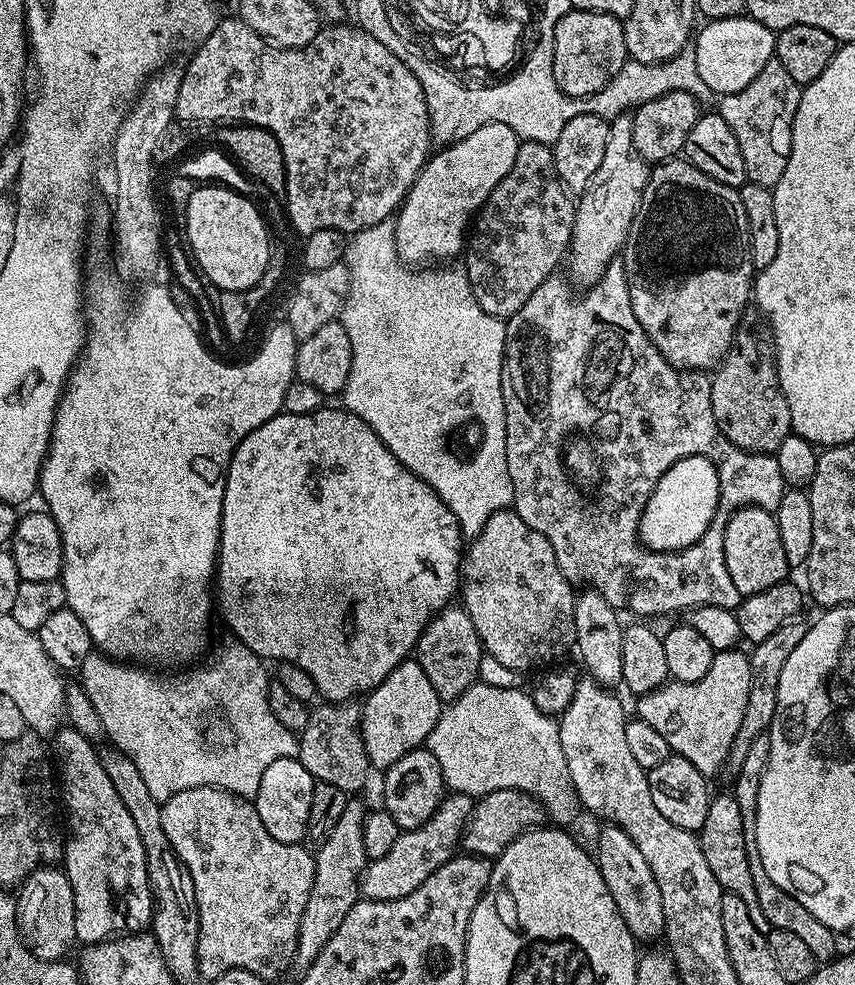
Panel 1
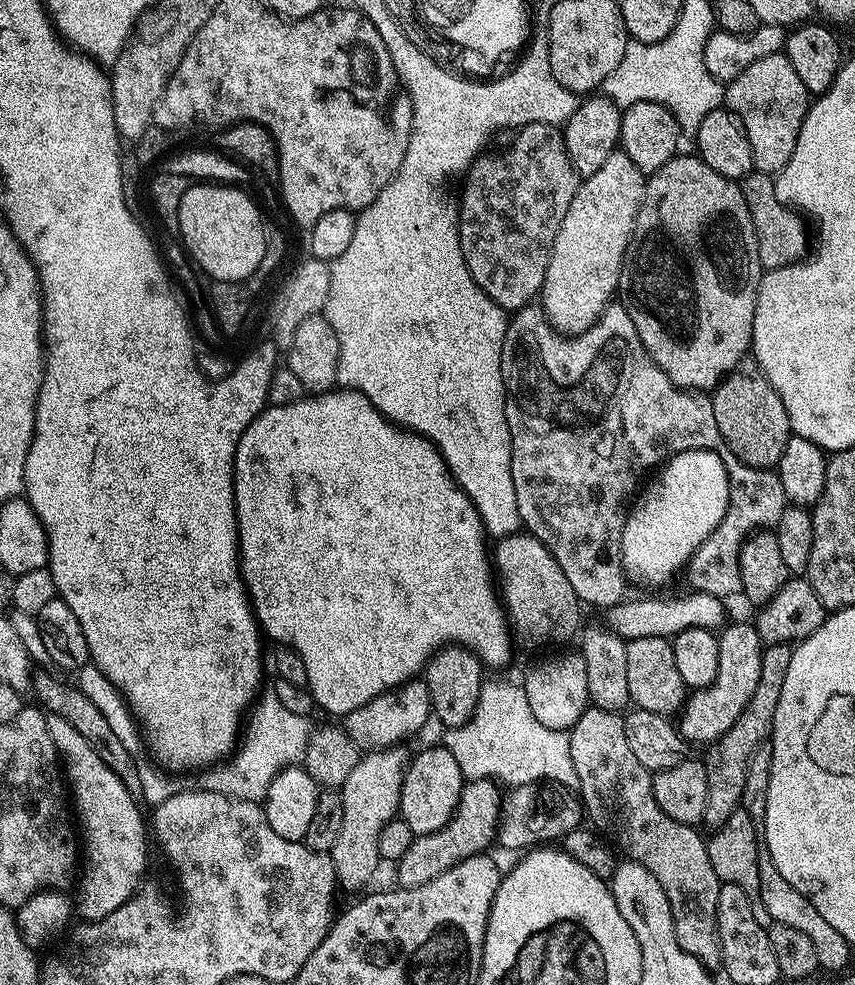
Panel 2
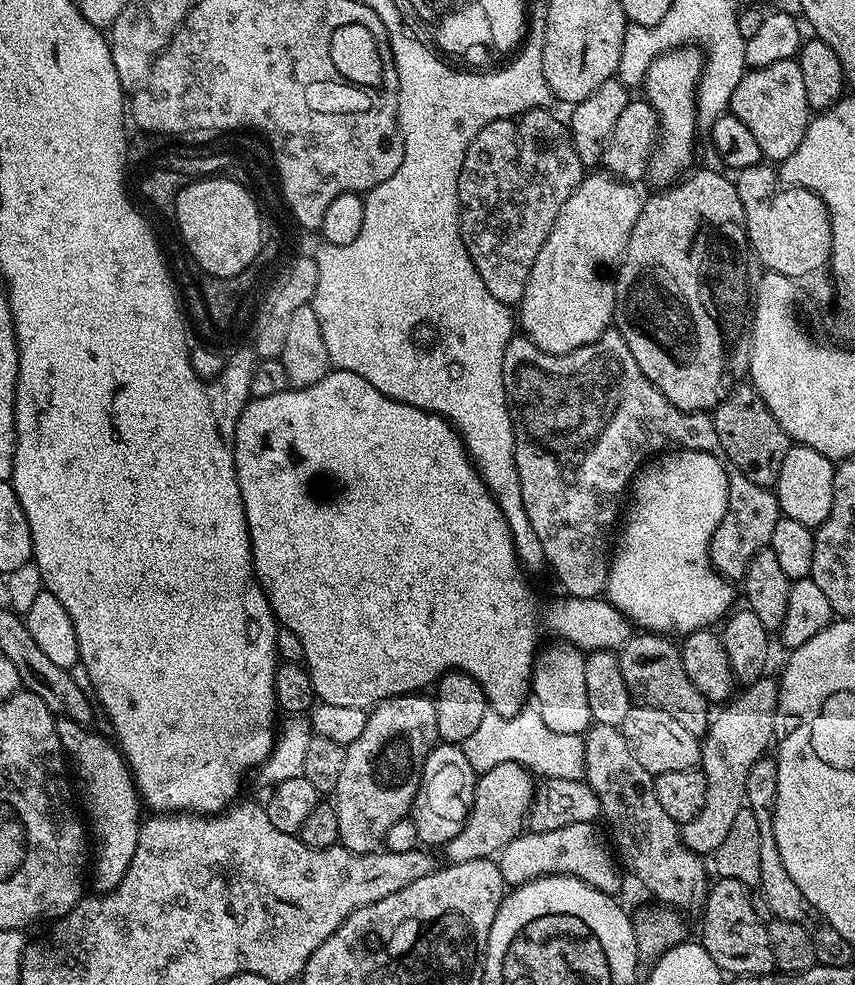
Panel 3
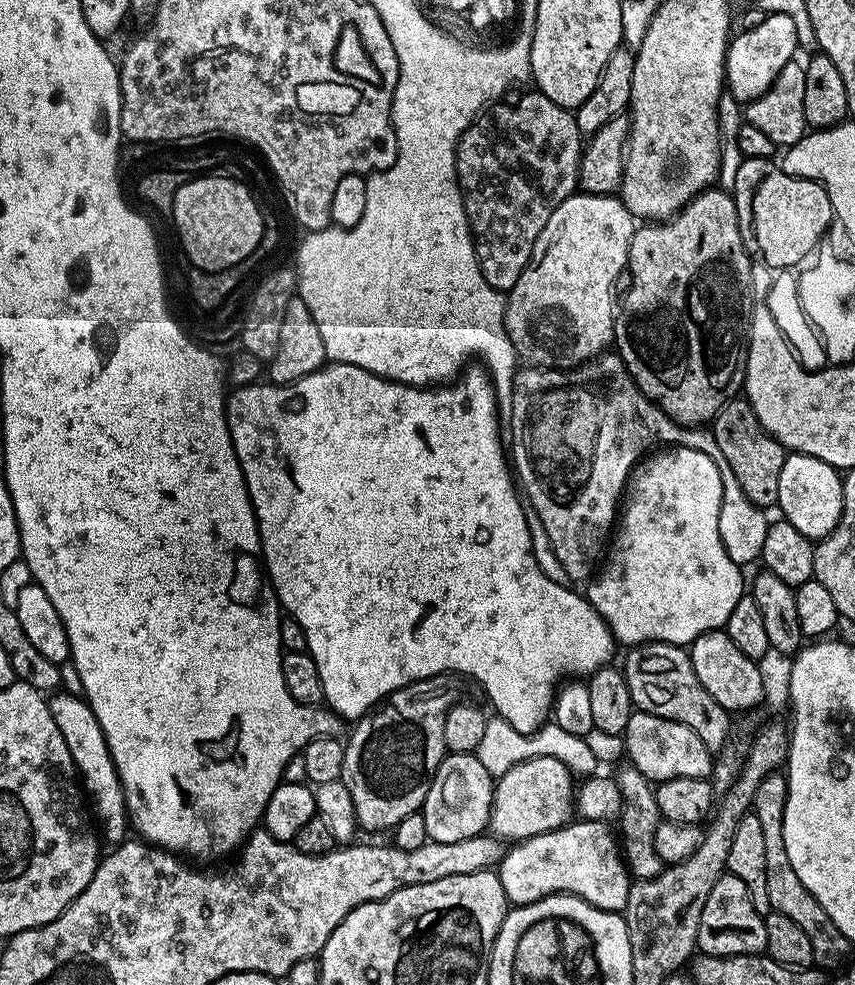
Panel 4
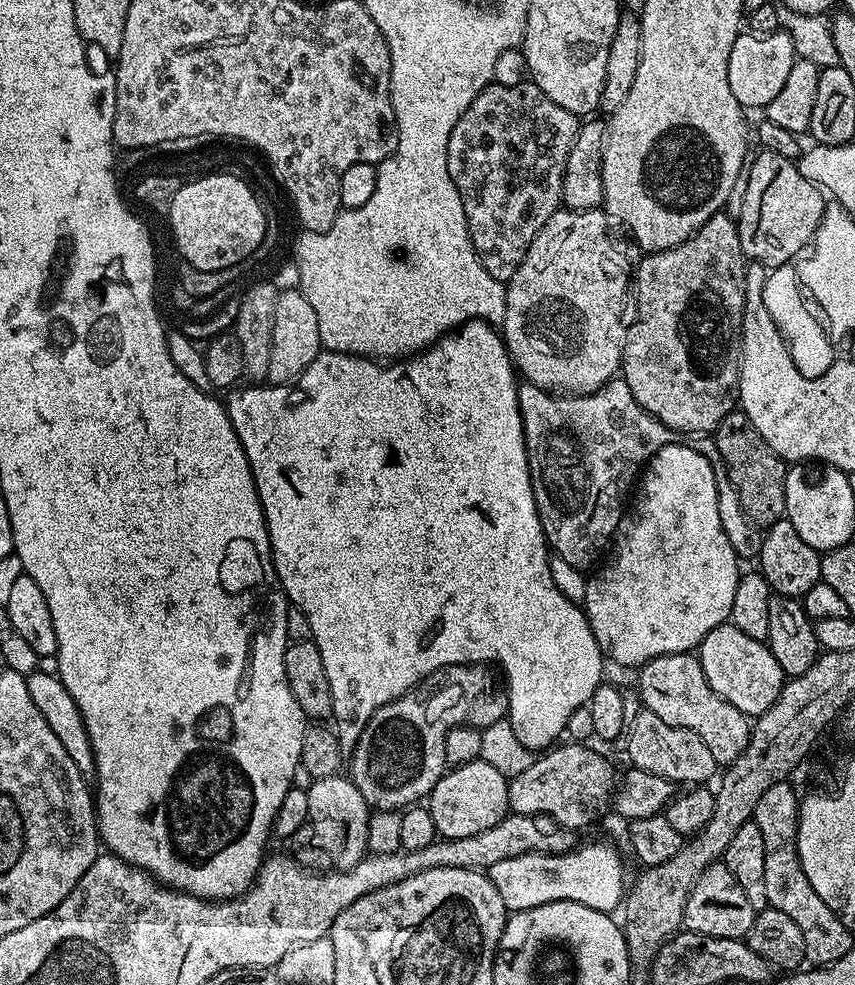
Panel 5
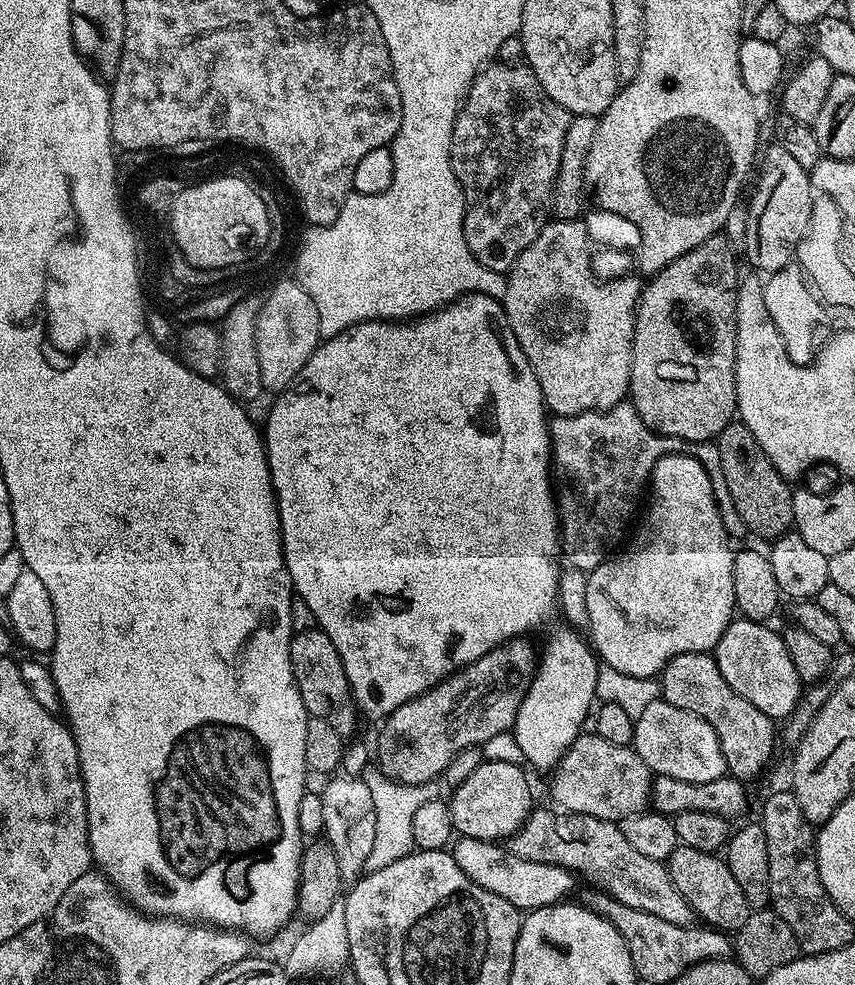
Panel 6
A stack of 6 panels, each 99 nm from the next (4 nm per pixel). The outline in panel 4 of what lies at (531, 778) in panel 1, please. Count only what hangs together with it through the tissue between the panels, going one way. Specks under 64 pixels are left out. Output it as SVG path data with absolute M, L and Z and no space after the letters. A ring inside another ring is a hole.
M489 718L486 722L486 731L482 733L482 742L478 742L474 754L482 762L482 766L490 770L493 778L506 774L506 770L510 770L510 766L518 762L539 756L558 758L581 777L587 778L597 771L596 752L587 744L588 742L585 737L568 734L555 722L546 722L537 732L532 732L527 736L514 730L514 726L510 726L506 718Z

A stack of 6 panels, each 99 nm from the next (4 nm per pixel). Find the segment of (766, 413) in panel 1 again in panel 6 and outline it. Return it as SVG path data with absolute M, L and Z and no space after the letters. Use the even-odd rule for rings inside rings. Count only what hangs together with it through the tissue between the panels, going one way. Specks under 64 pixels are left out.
M733 422L721 430L714 443L718 446L718 454L722 454L722 474L726 477L726 487L730 490L730 498L734 498L734 507L742 517L745 529L749 533L761 536L765 542L777 540L793 527L794 502L792 501L793 485L766 458L762 446L758 446L758 438L750 434L750 430L742 422Z

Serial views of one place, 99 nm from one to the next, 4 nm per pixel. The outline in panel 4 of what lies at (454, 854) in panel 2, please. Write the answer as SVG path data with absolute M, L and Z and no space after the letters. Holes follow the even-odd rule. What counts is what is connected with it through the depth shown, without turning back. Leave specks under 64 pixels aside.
M530 758L510 766L506 774L502 774L495 781L496 789L492 795L492 808L488 812L488 828L491 835L505 842L519 842L528 840L531 836L541 835L546 831L553 831L569 823L574 816L574 780L573 769L563 764L558 758Z

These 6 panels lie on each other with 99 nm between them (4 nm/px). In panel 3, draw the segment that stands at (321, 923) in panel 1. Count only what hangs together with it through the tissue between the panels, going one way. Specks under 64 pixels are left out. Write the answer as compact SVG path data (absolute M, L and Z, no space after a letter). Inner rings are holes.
M428 694L391 696L389 700L375 705L367 713L362 734L344 749L346 763L342 765L342 774L338 777L338 786L334 793L334 807L338 814L340 844L352 852L377 851L383 845L390 826L394 826L394 822L405 819L412 811L412 803L418 794L424 763L430 750L435 748L440 740L433 697L424 695Z

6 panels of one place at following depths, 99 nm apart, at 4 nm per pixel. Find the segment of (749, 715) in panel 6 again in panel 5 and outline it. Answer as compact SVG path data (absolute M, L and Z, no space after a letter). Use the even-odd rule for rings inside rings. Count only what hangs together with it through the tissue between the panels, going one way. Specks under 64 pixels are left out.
M691 651L662 654L639 666L638 673L641 705L647 711L658 714L658 718L662 718L662 722L669 726L688 728L698 734L698 738L706 742L706 750L714 754L717 766L734 763L742 754L742 750L746 750L752 734L749 717L744 716L738 706L726 702L726 698L710 690L710 682L706 682L706 674L702 674L699 655Z

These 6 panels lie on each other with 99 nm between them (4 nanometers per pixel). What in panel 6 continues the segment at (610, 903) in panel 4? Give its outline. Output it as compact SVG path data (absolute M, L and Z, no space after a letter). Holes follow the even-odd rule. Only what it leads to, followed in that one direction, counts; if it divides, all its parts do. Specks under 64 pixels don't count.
M461 837L455 841L452 853L459 868L472 882L492 894L498 894L521 910L542 908L563 901L576 882L575 875L565 868L550 863L530 862L495 841Z

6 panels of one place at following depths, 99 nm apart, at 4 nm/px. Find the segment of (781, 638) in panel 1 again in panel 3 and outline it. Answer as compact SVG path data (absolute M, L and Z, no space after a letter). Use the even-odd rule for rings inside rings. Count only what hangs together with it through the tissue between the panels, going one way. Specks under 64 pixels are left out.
M761 678L743 689L744 693L733 695L720 713L711 717L708 731L702 737L700 758L706 765L716 764L707 769L708 789L706 806L702 814L680 830L682 842L692 852L702 858L711 857L722 846L730 825L738 810L746 807L746 777L750 775L750 766L758 762L773 747L776 735L776 707L778 706L779 683L775 679Z

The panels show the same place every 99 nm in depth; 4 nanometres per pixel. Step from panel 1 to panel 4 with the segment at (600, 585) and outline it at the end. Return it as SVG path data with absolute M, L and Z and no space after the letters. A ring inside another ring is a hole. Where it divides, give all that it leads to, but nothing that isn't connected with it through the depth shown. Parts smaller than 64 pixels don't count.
M605 351L596 359L567 370L547 366L517 367L512 383L510 423L510 464L514 469L515 479L531 511L536 512L538 518L542 518L542 526L546 526L550 546L554 554L558 554L558 562L562 562L569 581L584 582L593 575L592 563L596 559L601 559L600 551L603 548L605 551L610 533L617 523L618 509L622 504L628 475L632 473L635 464L639 464L642 457L651 453L657 446L702 450L702 454L711 458L714 466L718 466L718 474L724 487L722 506L718 510L718 534L722 538L722 546L726 546L726 554L730 554L735 564L747 566L760 560L762 546L766 543L766 530L770 523L769 513L750 502L750 498L746 498L730 462L726 462L718 442L714 442L712 431L704 426L675 424L658 405L646 398L646 394L642 394L642 390L638 390L634 378L630 378L622 358L615 351Z

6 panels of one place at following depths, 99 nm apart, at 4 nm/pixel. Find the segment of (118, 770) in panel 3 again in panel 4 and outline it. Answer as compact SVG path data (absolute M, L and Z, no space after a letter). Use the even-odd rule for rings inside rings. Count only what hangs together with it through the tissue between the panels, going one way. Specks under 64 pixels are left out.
M57 690L47 697L47 701L50 714L54 714L54 722L58 722L58 730L66 742L66 750L70 750L70 758L76 767L83 791L90 801L95 823L103 839L108 839L109 845L115 846L129 835L130 825L124 791L118 778L118 770L114 766L114 758L110 758L110 746L106 746L102 726L98 726L98 718L94 718L94 710L90 710L84 696Z

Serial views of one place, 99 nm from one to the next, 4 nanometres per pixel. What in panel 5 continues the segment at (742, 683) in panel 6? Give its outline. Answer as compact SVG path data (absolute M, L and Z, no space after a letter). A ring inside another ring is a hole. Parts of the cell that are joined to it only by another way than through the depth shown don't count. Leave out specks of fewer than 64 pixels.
M730 622L714 626L714 630L702 638L698 655L702 674L706 674L706 682L710 682L710 690L726 698L726 702L738 706L738 710L742 710L742 714L749 718L761 716L770 710L784 689L784 671L782 666L778 666L778 658L774 658L767 643L750 638L750 634L742 634L742 630Z

